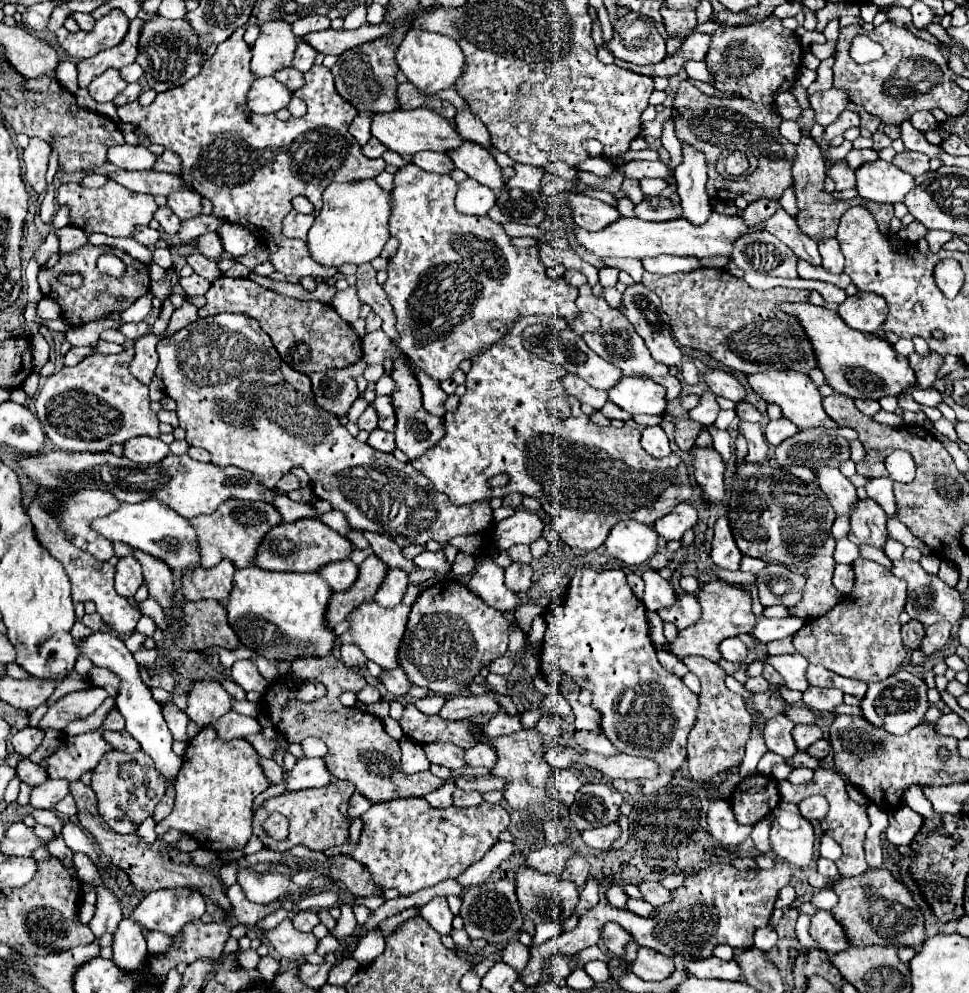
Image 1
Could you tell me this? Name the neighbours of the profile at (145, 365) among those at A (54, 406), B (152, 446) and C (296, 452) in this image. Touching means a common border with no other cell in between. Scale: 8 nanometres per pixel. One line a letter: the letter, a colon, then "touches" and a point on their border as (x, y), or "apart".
A: touches (131, 373)
B: apart
C: touches (157, 356)

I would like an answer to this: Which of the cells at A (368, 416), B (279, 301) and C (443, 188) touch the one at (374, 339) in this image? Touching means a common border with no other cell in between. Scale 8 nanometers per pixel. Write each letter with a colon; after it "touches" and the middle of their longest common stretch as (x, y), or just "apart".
A: apart
B: touches (361, 348)
C: touches (399, 348)

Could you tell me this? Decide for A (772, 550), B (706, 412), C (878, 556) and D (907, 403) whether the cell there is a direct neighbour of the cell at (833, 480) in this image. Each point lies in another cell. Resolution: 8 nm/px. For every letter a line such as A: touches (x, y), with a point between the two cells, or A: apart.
A: touches (826, 497)
B: apart
C: apart
D: apart

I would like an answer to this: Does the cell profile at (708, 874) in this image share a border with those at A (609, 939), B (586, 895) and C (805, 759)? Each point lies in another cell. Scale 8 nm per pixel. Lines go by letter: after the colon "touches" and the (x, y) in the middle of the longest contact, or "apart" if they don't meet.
A: touches (619, 925)
B: touches (589, 909)
C: apart

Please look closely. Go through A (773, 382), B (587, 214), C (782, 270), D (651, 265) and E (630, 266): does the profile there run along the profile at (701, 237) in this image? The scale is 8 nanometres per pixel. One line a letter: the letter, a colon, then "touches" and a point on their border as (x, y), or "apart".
A: apart
B: touches (597, 230)
C: touches (738, 238)
D: touches (671, 255)
E: touches (622, 257)

